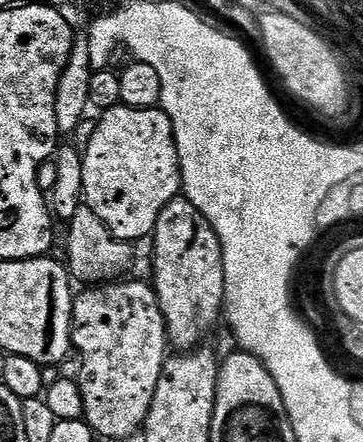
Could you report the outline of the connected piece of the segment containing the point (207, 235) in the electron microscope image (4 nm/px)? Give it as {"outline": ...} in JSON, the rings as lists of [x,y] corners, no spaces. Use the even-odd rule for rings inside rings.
{"outline":[[[172,200],[159,214],[157,231],[154,235],[153,274],[151,283],[157,289],[157,297],[165,315],[169,331],[169,343],[177,350],[193,350],[213,332],[217,319],[222,319],[225,306],[225,266],[221,239],[217,236],[199,209],[190,200]]]}

